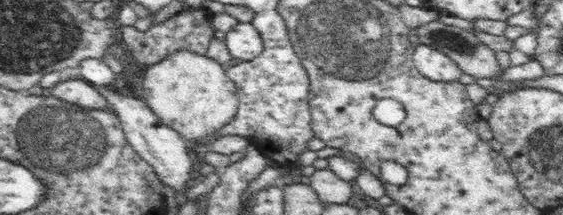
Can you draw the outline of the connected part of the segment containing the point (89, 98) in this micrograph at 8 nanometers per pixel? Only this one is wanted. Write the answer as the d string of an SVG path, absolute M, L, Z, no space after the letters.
M83 78L59 81L51 88L51 95L59 100L66 100L77 107L87 108L91 111L110 108L107 99Z

